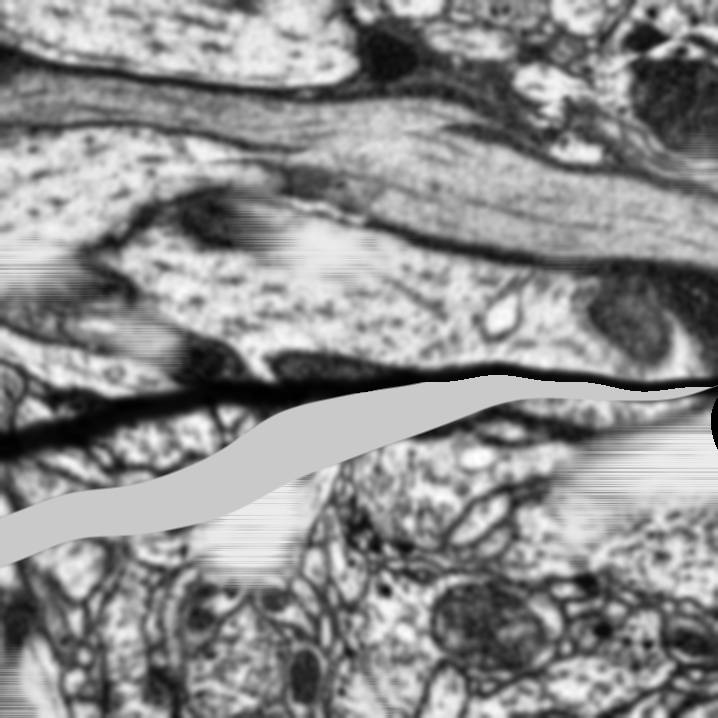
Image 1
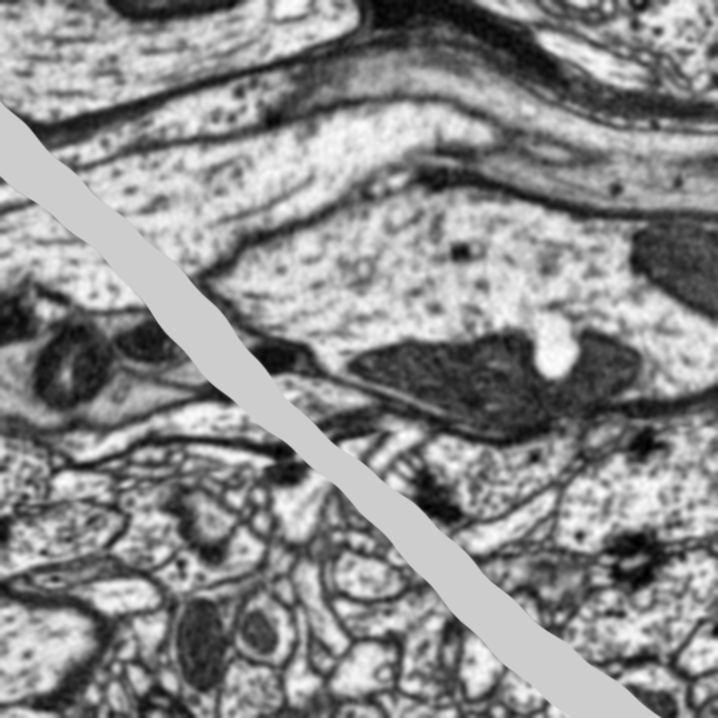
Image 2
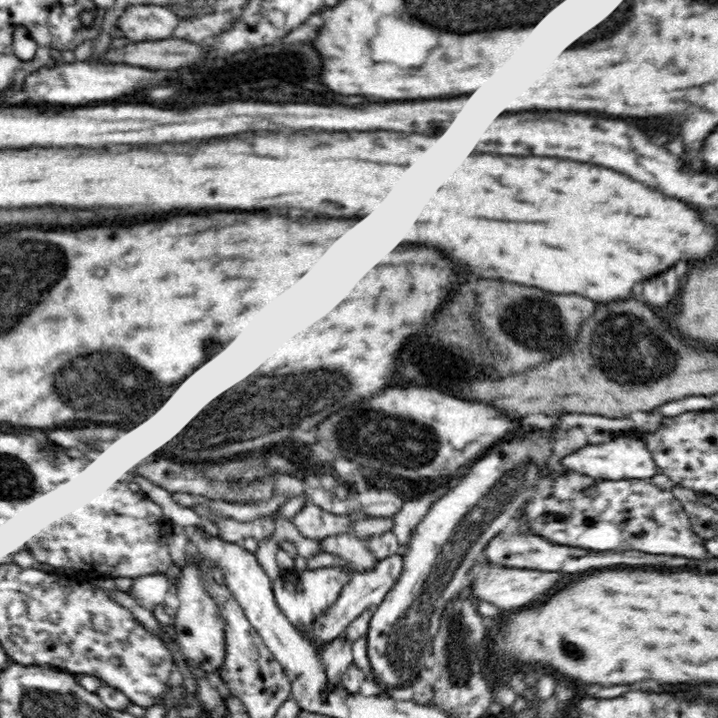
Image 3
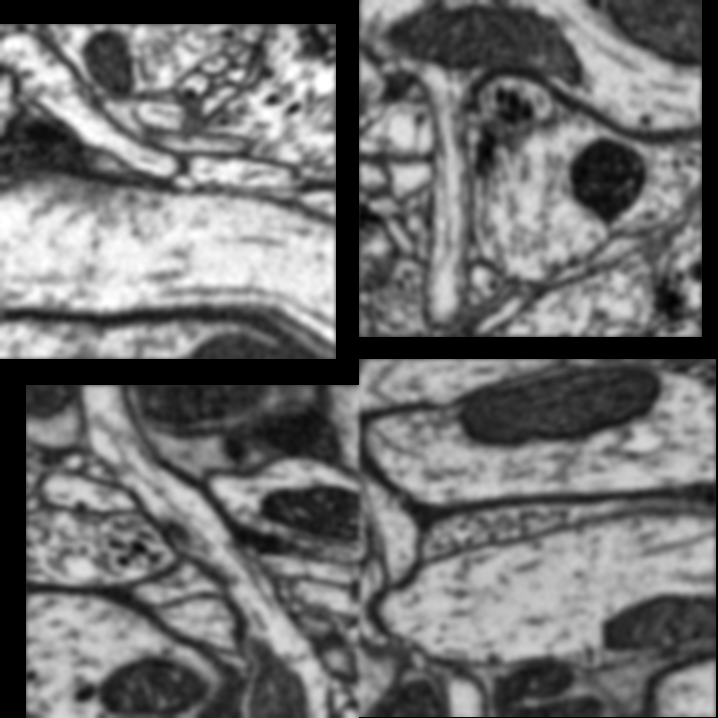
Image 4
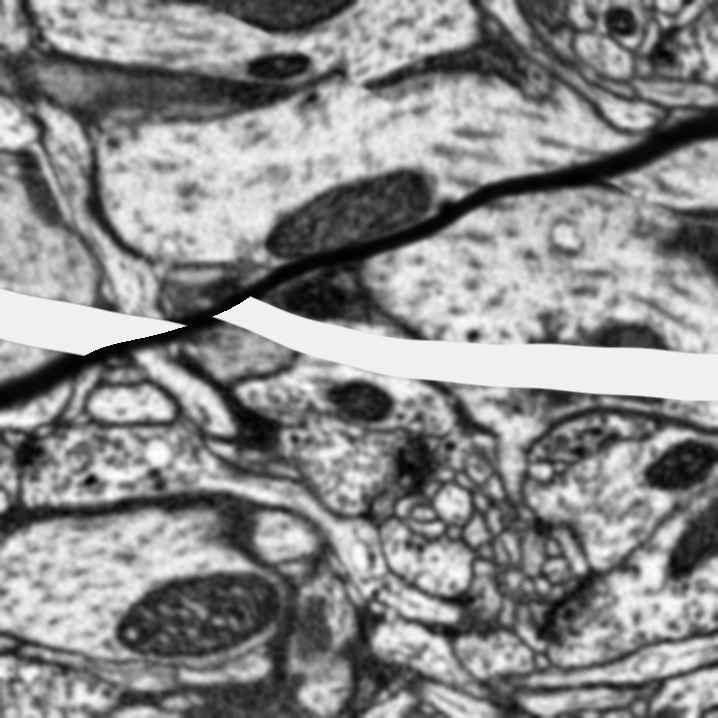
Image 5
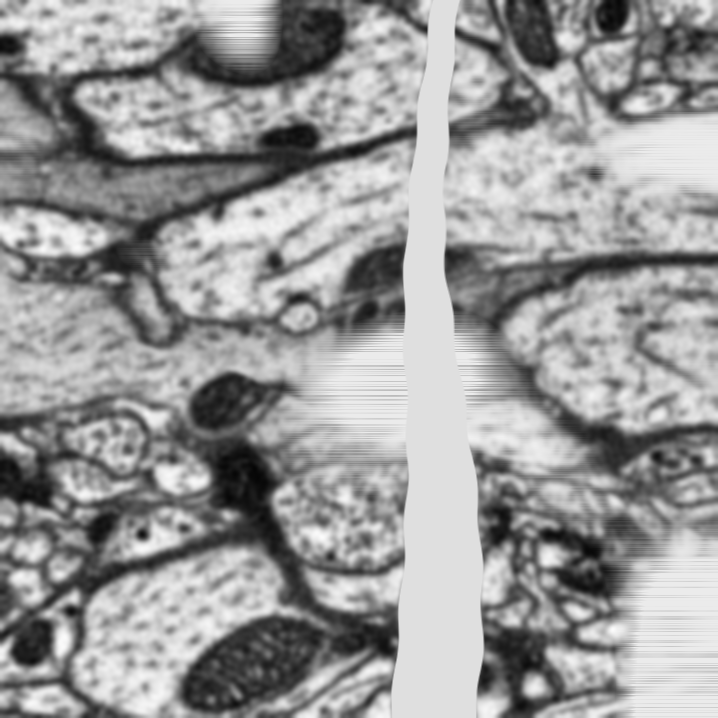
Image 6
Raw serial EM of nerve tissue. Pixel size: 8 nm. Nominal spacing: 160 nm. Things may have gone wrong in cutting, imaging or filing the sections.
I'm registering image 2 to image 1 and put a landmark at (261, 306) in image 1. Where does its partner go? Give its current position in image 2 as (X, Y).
(299, 319)

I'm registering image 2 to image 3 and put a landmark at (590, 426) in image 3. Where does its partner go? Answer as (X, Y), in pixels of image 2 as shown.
(121, 436)

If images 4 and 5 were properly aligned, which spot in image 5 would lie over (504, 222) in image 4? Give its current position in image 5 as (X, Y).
(570, 517)

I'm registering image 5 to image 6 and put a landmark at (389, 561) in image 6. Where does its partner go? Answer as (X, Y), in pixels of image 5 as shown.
(387, 511)

